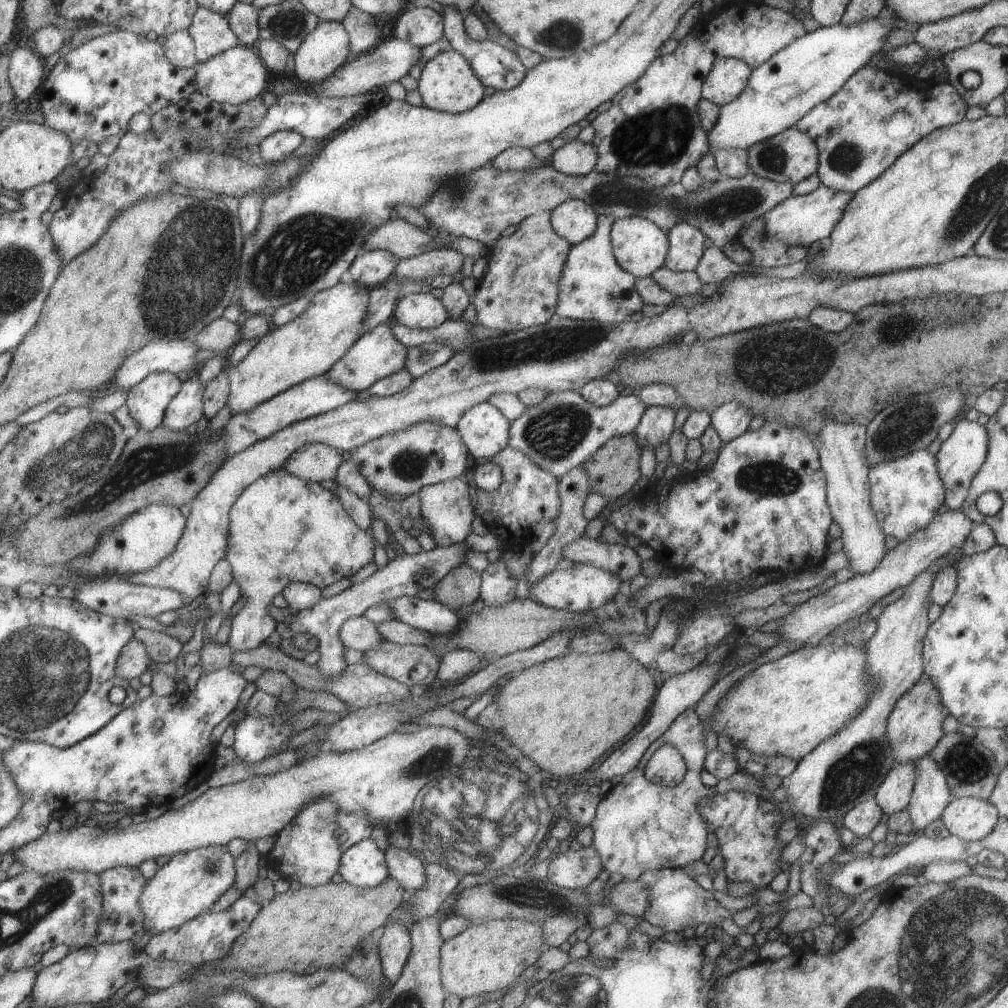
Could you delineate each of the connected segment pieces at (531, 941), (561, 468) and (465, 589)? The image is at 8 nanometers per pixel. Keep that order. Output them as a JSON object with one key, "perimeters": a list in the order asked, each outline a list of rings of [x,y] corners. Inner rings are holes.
{"perimeters":[[[[491,919],[476,925],[469,924],[459,934],[441,943],[440,981],[442,987],[447,994],[455,994],[460,1000],[501,990],[511,985],[525,968],[536,963],[542,942],[542,923],[536,920]]],[[[571,389],[551,391],[546,393],[541,402],[525,407],[517,418],[509,422],[508,446],[526,454],[539,468],[559,478],[571,470],[571,467],[581,465],[608,438],[633,432],[645,407],[633,392],[622,392],[613,402],[598,407],[587,402],[578,392]]],[[[461,563],[451,567],[432,588],[434,600],[452,611],[470,605],[480,596],[480,574]]]]}

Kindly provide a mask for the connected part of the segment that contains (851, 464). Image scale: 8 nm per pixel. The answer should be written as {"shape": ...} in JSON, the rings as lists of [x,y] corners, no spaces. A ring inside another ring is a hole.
{"shape":[[[825,419],[817,440],[821,445],[818,457],[826,478],[826,501],[832,520],[839,525],[841,551],[847,557],[846,568],[855,575],[871,572],[885,554],[884,532],[881,530],[870,505],[868,462],[864,453],[865,428],[853,423],[836,423]]]}

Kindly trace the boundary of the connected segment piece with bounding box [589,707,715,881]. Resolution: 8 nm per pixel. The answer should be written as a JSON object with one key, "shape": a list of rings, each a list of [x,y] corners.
{"shape":[[[694,707],[686,708],[665,732],[650,744],[650,749],[671,744],[683,757],[685,776],[679,784],[660,787],[645,778],[643,769],[649,752],[643,753],[637,766],[622,774],[613,786],[605,786],[601,802],[589,826],[592,829],[591,846],[599,855],[600,865],[607,872],[617,872],[626,881],[634,881],[646,870],[683,869],[699,860],[707,848],[705,836],[707,822],[701,818],[699,802],[713,796],[710,787],[699,781],[699,772],[704,768],[704,730]]]}

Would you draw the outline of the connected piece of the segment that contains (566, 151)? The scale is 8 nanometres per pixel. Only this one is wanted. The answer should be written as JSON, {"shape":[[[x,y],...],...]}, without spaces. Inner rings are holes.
{"shape":[[[576,138],[554,150],[548,163],[560,173],[576,177],[593,171],[596,160],[595,147]]]}

